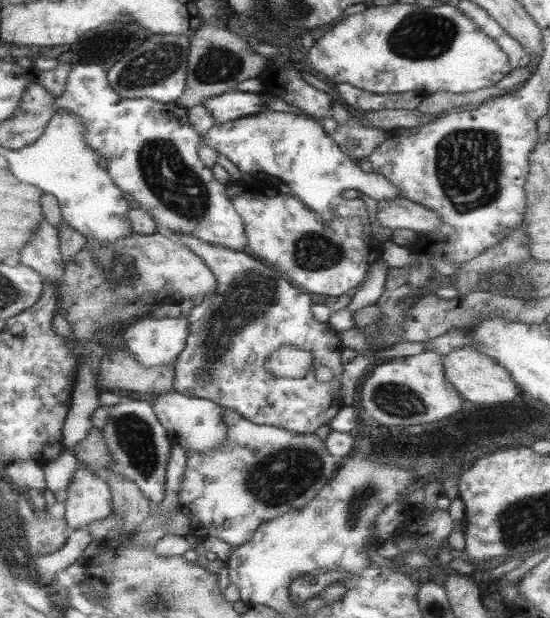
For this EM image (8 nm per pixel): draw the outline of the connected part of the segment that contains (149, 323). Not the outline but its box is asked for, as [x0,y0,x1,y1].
[121,318,187,367]

